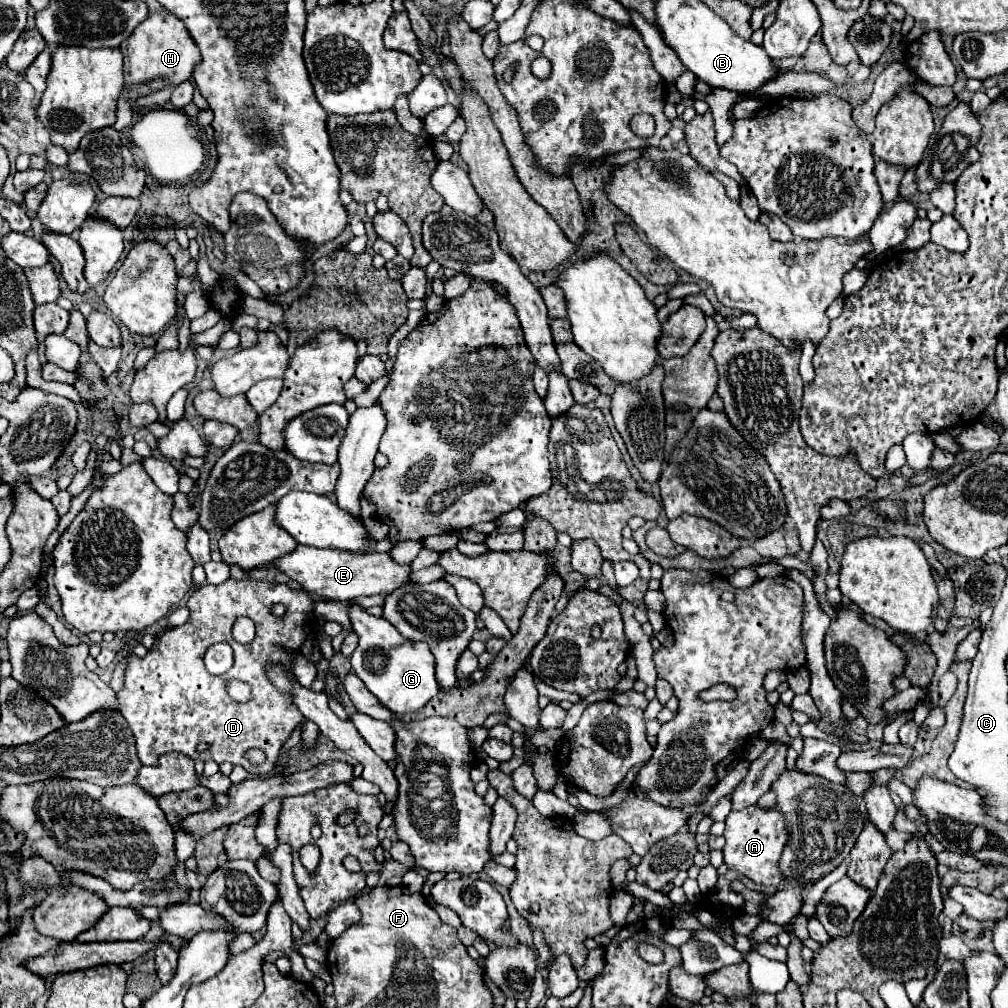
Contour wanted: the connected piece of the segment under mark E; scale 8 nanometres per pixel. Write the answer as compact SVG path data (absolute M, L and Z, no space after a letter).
M297 547L293 553L283 555L269 563L271 567L283 571L287 577L299 581L307 591L323 595L327 599L357 599L365 595L377 595L383 591L395 591L407 585L409 565L395 563L387 553L365 553L365 555L345 555L341 551L321 551L317 547Z

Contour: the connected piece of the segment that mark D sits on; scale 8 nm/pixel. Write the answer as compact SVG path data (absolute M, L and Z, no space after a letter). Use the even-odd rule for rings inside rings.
M227 579L221 585L203 585L189 597L187 605L191 609L189 621L183 627L161 633L143 659L133 655L125 671L125 685L117 691L121 713L137 741L137 757L143 765L155 765L161 755L175 751L193 761L229 761L241 765L251 775L267 775L275 769L279 749L303 717L293 703L293 695L281 693L269 681L267 665L291 665L295 679L293 653L299 653L309 635L315 633L315 603L305 593L291 591L285 583ZM275 603L287 609L283 617L271 615ZM237 617L255 621L257 633L247 645L237 643L231 635ZM219 641L229 643L235 651L235 665L221 677L211 675L203 665L205 651ZM231 679L239 679L251 687L251 699L247 703L237 703L229 697L227 683ZM199 743L209 743L211 747L199 753ZM249 747L261 747L267 753L267 761L251 765L245 759Z

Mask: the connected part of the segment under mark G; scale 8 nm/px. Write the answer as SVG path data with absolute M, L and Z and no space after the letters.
M351 603L347 613L353 631L359 635L359 647L351 655L351 665L357 677L381 701L381 705L385 705L395 715L423 709L439 693L435 663L429 647L425 647L425 643L417 643L415 649L415 643L405 639L385 617L375 617L361 605Z

